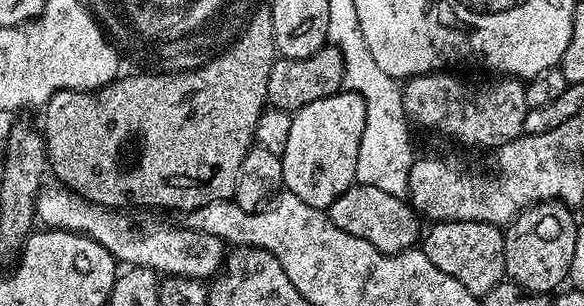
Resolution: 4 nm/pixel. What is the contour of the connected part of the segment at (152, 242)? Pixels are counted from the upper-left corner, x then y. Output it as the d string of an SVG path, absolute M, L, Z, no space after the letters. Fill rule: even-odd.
M66 186L42 187L37 193L36 219L49 230L79 232L99 242L125 266L138 265L153 269L158 274L209 278L222 267L227 256L227 244L220 236L205 231L204 227L180 228L177 224L141 224L133 228L132 220L121 210L86 200Z

